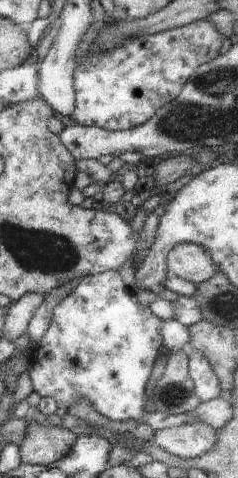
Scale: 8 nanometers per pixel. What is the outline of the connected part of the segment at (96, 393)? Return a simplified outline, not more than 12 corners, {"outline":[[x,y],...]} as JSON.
{"outline":[[120,272],[82,277],[28,371],[40,397],[90,398],[153,431],[145,410],[162,320]]}

